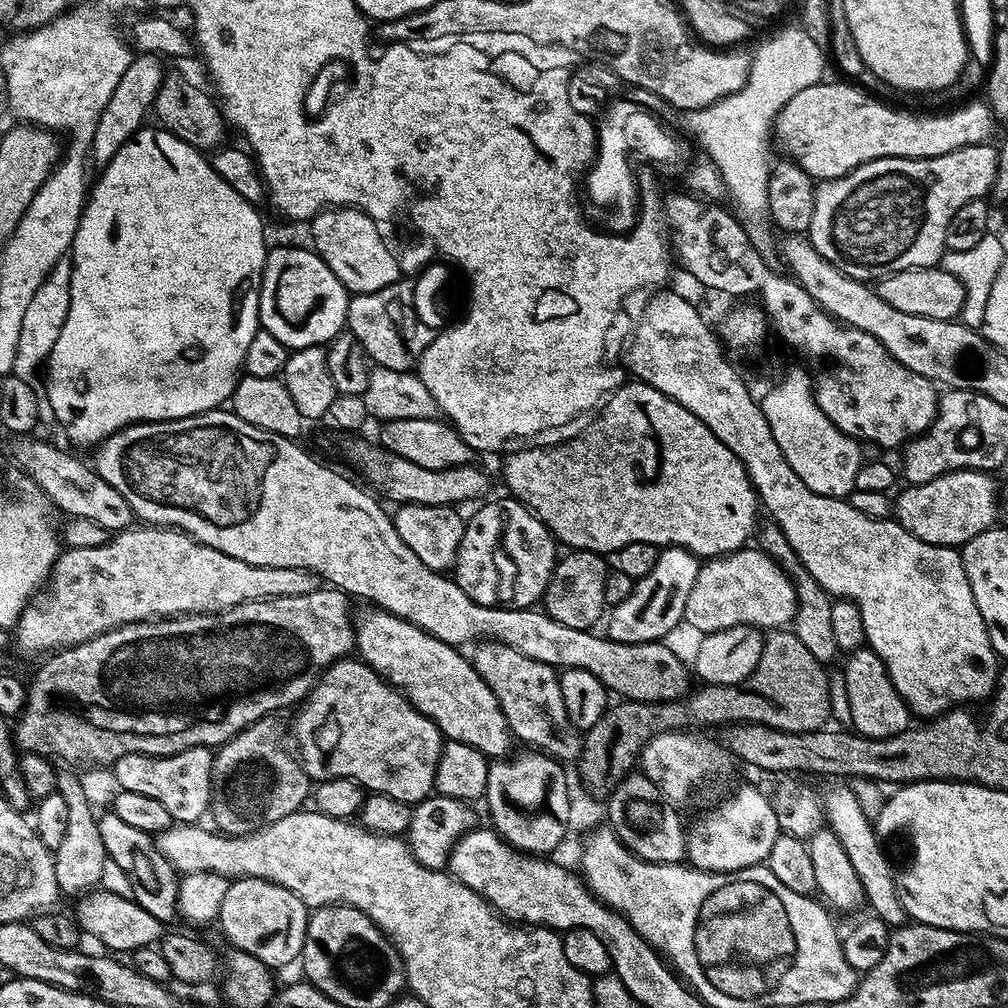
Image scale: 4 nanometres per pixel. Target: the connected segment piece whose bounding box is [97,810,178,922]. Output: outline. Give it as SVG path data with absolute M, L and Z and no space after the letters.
M114 811L105 812L105 816L99 817L97 826L101 831L102 842L105 843L107 859L116 862L126 872L130 885L133 887L132 899L142 906L142 910L150 910L150 914L154 914L154 918L158 918L161 922L168 922L168 919L172 915L175 917L178 912L176 867L163 856L157 841L149 833L134 830L134 826L122 822L122 818L118 818L118 814Z

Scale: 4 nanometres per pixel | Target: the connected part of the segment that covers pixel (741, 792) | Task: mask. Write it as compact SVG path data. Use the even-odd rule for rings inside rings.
M740 788L701 818L696 837L693 835L687 841L687 859L691 867L701 868L704 872L737 872L743 868L755 868L771 857L777 839L773 801L756 788Z

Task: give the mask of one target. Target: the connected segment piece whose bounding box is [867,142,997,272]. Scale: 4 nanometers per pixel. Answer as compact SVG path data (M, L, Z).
M991 143L983 144L967 144L964 148L959 148L953 152L947 152L941 156L931 156L930 158L922 158L921 160L911 160L905 156L891 156L890 158L878 158L872 160L872 166L868 168L876 168L878 172L886 172L886 170L894 170L894 172L904 172L908 176L912 176L922 188L926 188L928 192L928 218L926 218L926 230L922 232L922 236L916 240L916 246L910 250L910 254L906 254L900 260L900 272L907 268L930 268L939 265L942 255L946 249L944 239L946 238L946 226L950 226L950 218L954 218L954 214L961 206L966 206L966 202L978 200L987 197L992 191L992 184L996 180L996 153L995 147L991 148Z

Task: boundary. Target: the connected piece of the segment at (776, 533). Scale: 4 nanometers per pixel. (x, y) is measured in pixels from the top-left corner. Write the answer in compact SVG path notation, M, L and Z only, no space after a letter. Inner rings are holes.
M768 522L759 529L758 546L761 551L767 553L772 560L780 566L788 577L791 578L796 592L796 610L793 616L792 631L795 636L800 638L802 644L810 650L821 663L827 663L834 654L837 655L839 648L834 639L834 630L831 629L831 611L833 599L827 591L817 582L804 564L797 557L796 551L790 546L789 540L782 534L776 524Z

